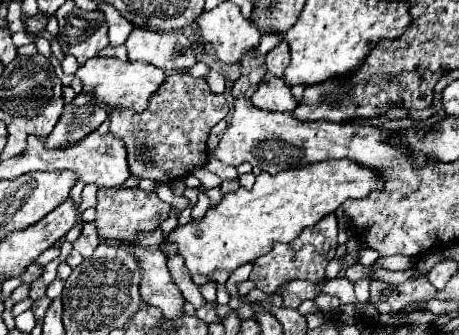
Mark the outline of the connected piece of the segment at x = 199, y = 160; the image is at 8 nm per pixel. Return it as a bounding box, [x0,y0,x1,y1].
[110,73,226,183]

